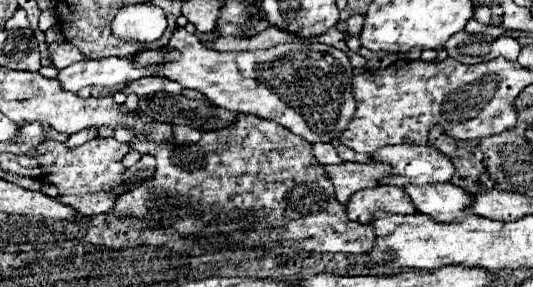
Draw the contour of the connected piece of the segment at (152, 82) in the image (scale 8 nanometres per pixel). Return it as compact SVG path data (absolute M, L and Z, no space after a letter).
M151 75L151 77L135 79L135 81L127 83L125 87L121 87L119 91L123 91L125 95L135 93L135 95L139 95L139 97L145 97L145 95L149 95L149 93L161 93L161 91L165 91L165 93L173 93L173 95L179 95L181 89L183 89L183 87L181 87L179 83L175 83L175 81L169 81L169 79L161 79L161 77Z

